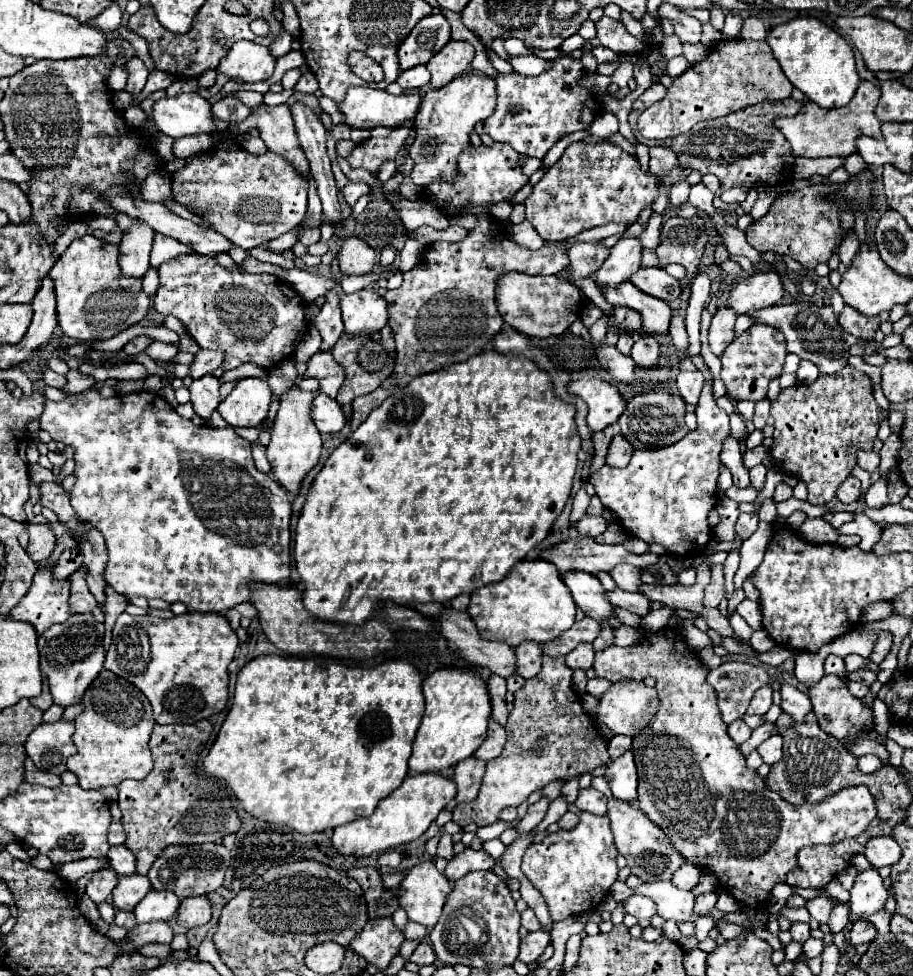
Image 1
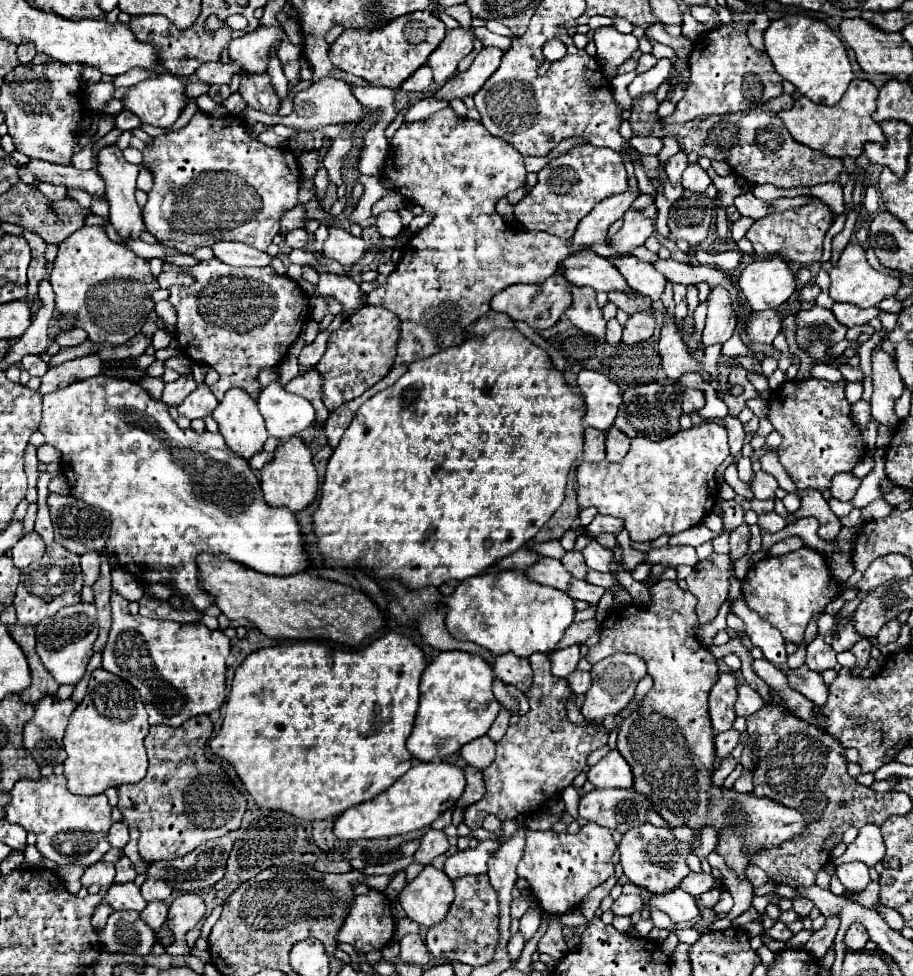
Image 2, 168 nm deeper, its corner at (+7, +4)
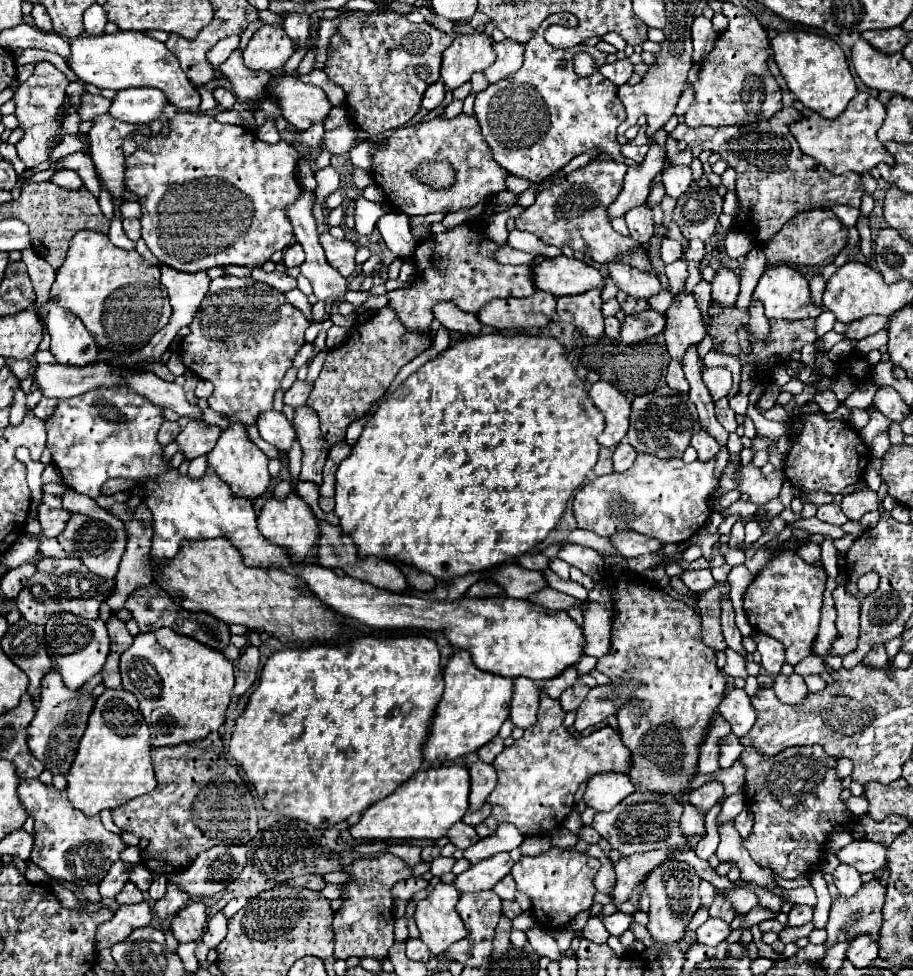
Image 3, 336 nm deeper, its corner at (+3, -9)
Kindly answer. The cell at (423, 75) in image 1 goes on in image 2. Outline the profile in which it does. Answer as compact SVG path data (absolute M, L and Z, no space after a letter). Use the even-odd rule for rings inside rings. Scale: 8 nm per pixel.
M422 65L406 83L402 83L402 91L426 91L432 85L432 71L428 65Z

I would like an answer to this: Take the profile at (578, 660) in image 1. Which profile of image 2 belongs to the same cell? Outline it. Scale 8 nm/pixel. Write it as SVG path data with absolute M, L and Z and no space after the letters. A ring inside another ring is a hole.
M572 645L572 647L566 647L566 649L556 649L548 657L550 657L550 663L552 663L552 675L554 677L568 677L578 665L580 647Z

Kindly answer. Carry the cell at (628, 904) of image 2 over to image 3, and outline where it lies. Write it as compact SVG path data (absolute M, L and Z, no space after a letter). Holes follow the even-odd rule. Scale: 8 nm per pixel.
M616 912L616 914L612 914L612 916L606 916L602 922L604 922L604 926L606 926L606 930L608 930L610 934L620 936L622 932L626 932L626 930L630 928L630 924L632 924L632 914Z

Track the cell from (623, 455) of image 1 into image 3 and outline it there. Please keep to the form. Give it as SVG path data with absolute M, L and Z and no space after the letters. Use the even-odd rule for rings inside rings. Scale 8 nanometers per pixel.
M622 440L622 442L614 448L614 456L612 456L612 460L614 460L614 472L626 472L626 470L632 466L634 458L636 458L634 448L632 448L626 440Z

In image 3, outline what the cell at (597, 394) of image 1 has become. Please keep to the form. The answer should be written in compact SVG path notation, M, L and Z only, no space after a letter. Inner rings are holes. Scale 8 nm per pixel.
M596 382L592 384L588 398L594 402L594 406L604 414L606 428L598 436L598 444L606 448L614 448L622 442L622 438L628 432L630 422L630 402L624 394L620 394L612 384L608 382Z

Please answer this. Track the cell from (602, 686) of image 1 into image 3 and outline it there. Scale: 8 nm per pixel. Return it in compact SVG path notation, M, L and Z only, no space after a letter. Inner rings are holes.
M578 680L574 686L570 686L570 688L560 696L562 708L564 708L566 712L576 710L576 708L584 702L584 698L586 698L588 692L590 692L590 686L586 686L586 684L582 684L582 682Z

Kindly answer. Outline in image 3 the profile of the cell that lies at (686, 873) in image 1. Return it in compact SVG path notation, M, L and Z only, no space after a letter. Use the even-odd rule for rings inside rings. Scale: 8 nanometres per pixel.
M722 890L720 894L726 902L734 906L736 914L742 914L742 916L748 914L758 904L758 898L752 890Z

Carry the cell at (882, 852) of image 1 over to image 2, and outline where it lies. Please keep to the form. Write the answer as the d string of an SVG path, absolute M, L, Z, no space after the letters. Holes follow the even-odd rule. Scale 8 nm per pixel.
M866 825L858 829L858 837L848 845L846 853L838 859L838 863L862 861L868 867L874 867L884 859L884 839L880 835L878 825Z

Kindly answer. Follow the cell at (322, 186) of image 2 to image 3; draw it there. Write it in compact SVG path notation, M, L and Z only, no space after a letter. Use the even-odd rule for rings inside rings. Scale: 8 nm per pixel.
M324 232L320 236L320 244L324 246L326 260L332 268L336 268L344 278L352 276L356 272L356 246L348 240L338 240L330 232Z

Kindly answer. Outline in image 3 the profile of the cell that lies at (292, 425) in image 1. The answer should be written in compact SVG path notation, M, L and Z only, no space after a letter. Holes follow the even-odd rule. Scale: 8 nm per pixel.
M290 492L284 500L278 500L278 498L268 498L266 504L262 506L260 510L260 516L258 516L258 528L260 532L274 544L278 546L284 546L292 552L294 560L304 560L304 556L308 554L308 550L314 546L318 534L320 534L320 528L318 528L318 520L314 520L314 512L312 508L306 504L306 500L302 496L298 496L296 492Z

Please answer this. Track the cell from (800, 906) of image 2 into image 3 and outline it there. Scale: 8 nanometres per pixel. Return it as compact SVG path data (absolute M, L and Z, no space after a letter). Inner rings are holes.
M794 906L788 914L788 920L790 920L790 926L802 926L802 924L808 924L812 922L812 908L810 906Z

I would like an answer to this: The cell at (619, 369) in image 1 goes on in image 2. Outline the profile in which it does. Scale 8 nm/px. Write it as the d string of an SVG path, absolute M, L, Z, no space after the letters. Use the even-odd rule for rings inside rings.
M572 287L572 305L566 309L566 317L584 333L604 341L606 321L602 309L596 303L596 293L590 287Z

